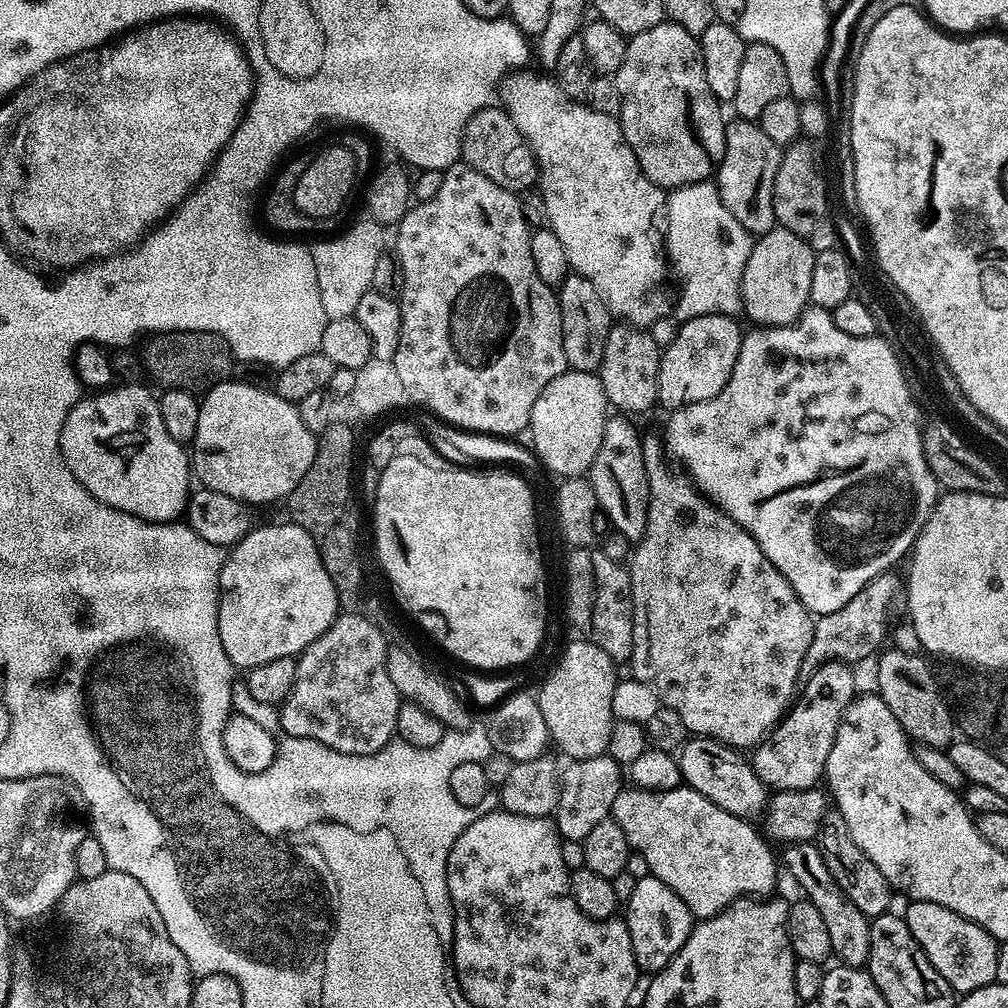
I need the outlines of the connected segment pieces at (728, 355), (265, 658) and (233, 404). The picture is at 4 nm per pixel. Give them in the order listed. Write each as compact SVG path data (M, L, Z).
M718 314L695 316L683 321L680 332L661 351L658 374L658 400L668 410L685 408L694 402L714 398L728 384L730 374L738 362L742 327L739 319Z
M264 524L253 527L251 532L231 545L225 562L220 568L218 603L216 606L216 625L226 650L226 658L237 669L247 670L262 666L274 658L295 657L304 648L323 634L338 615L338 605L334 582L323 566L319 548L314 538L302 526L286 524Z
M234 381L213 385L201 399L198 430L192 441L194 450L190 452L193 475L206 490L240 498L254 506L278 498L285 499L313 465L319 444L317 435L305 426L295 403L284 400L271 389L264 390L246 382Z

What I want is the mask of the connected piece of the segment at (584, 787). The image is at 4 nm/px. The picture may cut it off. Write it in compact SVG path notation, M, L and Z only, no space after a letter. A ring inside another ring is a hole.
M612 754L572 760L565 768L563 765L560 772L560 797L554 813L554 823L561 837L565 840L584 841L586 834L590 834L590 830L594 830L598 822L609 819L614 798L618 798L625 780L622 764L620 768Z

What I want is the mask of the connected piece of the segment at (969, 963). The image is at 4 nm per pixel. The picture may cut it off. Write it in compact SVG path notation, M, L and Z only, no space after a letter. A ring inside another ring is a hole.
M914 900L902 912L910 934L922 946L926 958L930 958L930 966L950 982L953 992L963 994L973 992L987 984L995 984L999 947L982 926L962 918L962 914L954 914L954 910L946 910L946 906L938 906L938 902Z

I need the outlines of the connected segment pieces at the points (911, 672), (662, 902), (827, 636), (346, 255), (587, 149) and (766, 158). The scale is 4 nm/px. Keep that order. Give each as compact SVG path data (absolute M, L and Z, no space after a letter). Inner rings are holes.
M895 650L883 652L879 653L881 656L876 670L877 695L886 702L886 706L890 706L890 714L898 718L909 741L926 748L947 749L954 739L953 710L942 695L929 661L920 654L916 656Z
M644 874L628 896L626 923L630 930L630 942L634 946L634 958L641 973L655 974L663 970L675 956L679 956L686 938L694 927L692 911L657 876Z
M889 570L883 576L875 576L867 586L858 590L858 594L854 594L854 598L850 598L850 602L846 602L846 606L815 621L812 641L806 650L804 661L800 663L801 673L810 674L831 660L839 660L842 664L856 666L859 660L866 659L872 651L875 653L881 647L879 644L886 640L884 627L888 624L888 612L884 607L887 606L888 599L902 588L901 577L899 580L894 573L895 571Z
M367 223L356 224L333 240L322 241L320 248L324 252L315 253L316 269L320 275L320 290L324 293L329 320L352 316L358 306L358 298L362 298L362 294L372 288L374 266L385 246L383 238L376 236L377 225Z
M513 70L509 72L500 81L498 85L498 100L502 105L509 118L514 122L514 126L518 126L518 130L524 135L524 141L532 148L532 154L536 157L536 166L538 169L539 188L544 195L544 212L549 216L547 227L558 236L562 246L565 247L566 258L568 259L571 271L577 276L584 276L594 286L594 290L598 290L598 294L603 298L605 306L613 317L619 318L621 321L627 322L633 326L650 326L658 318L669 315L670 300L668 304L668 288L664 283L668 280L668 272L670 276L670 261L666 255L666 236L656 225L656 215L663 213L666 208L666 192L665 189L659 188L654 182L650 182L650 178L646 178L646 174L642 174L642 170L638 166L638 162L634 158L634 150L630 150L630 146L624 141L624 135L620 129L620 121L615 116L607 116L604 113L598 113L595 109L589 107L587 103L579 100L572 100L564 93L563 88L555 79L547 80L544 76L539 76L536 72L528 72L529 70Z
M732 118L725 123L724 150L714 172L714 183L726 210L756 238L777 227L772 195L781 155L781 145L770 142L757 121Z

